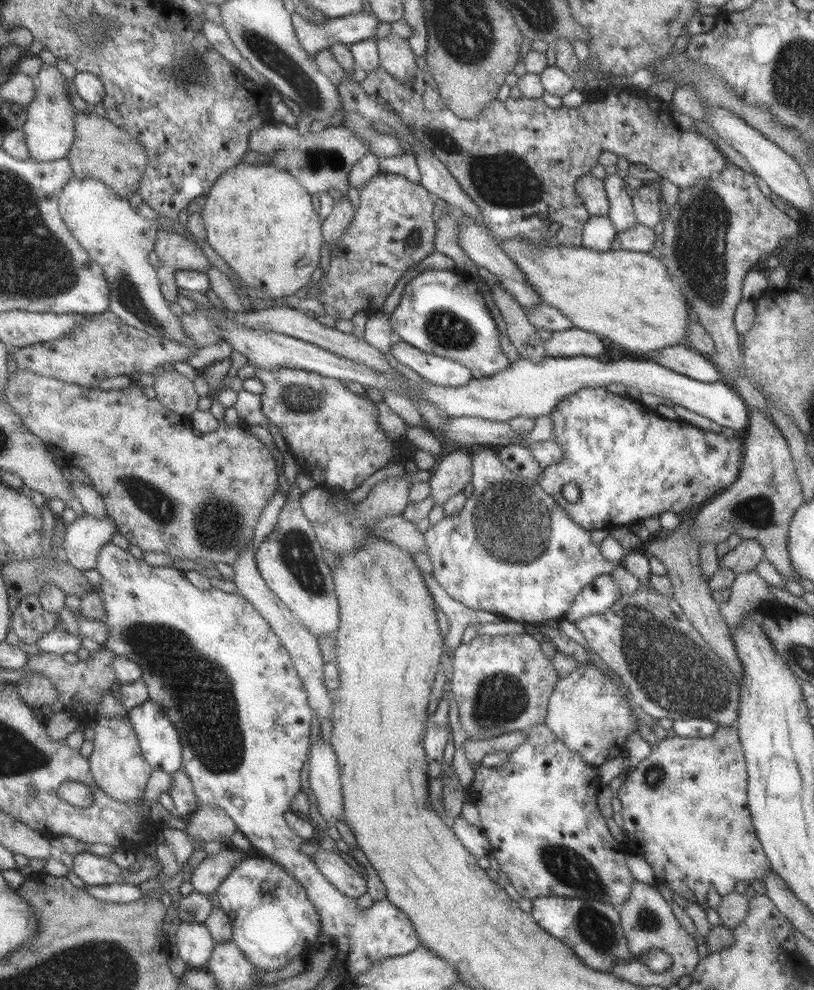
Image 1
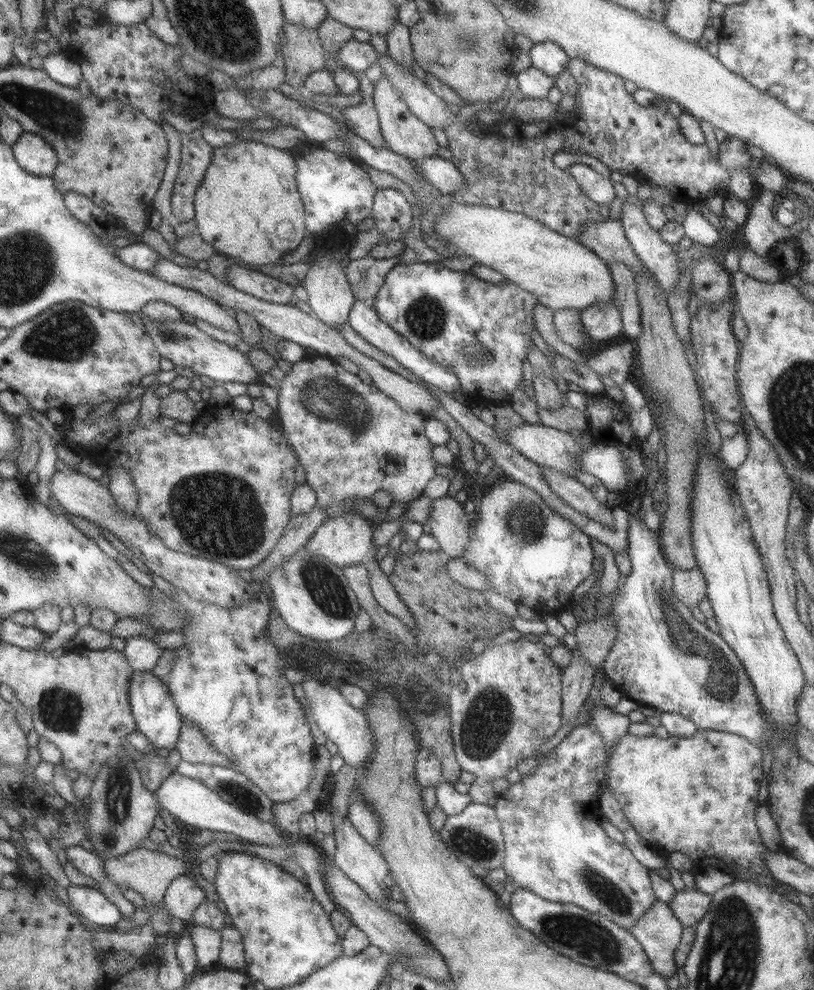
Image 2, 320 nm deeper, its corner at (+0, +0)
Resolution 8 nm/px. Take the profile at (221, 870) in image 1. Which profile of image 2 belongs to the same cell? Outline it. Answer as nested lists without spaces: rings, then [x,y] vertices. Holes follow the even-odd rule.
[[[187,874],[176,876],[167,885],[162,896],[164,907],[173,918],[179,918],[186,925],[192,920],[194,908],[205,899],[203,890]]]

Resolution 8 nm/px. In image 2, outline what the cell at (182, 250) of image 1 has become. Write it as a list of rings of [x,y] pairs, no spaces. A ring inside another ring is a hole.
[[[229,264],[225,278],[234,290],[269,303],[293,305],[295,300],[294,288],[289,284],[240,264]]]

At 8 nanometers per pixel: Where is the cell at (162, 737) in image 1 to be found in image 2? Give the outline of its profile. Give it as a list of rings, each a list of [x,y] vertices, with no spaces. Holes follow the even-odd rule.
[[[134,670],[129,676],[127,694],[129,709],[136,724],[135,731],[145,736],[153,747],[173,750],[182,722],[166,682],[157,678],[151,671]]]

